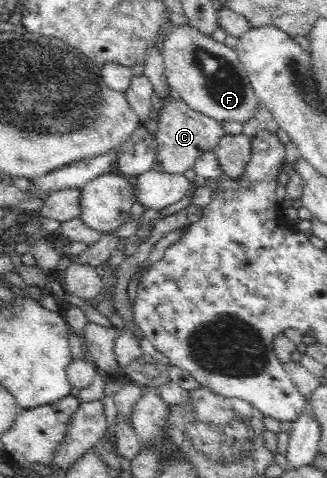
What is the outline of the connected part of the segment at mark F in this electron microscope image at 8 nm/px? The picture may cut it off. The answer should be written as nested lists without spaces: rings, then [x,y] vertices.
[[[187,24],[172,28],[162,43],[168,87],[175,90],[191,110],[219,122],[244,123],[255,118],[259,102],[235,48],[217,42]]]

